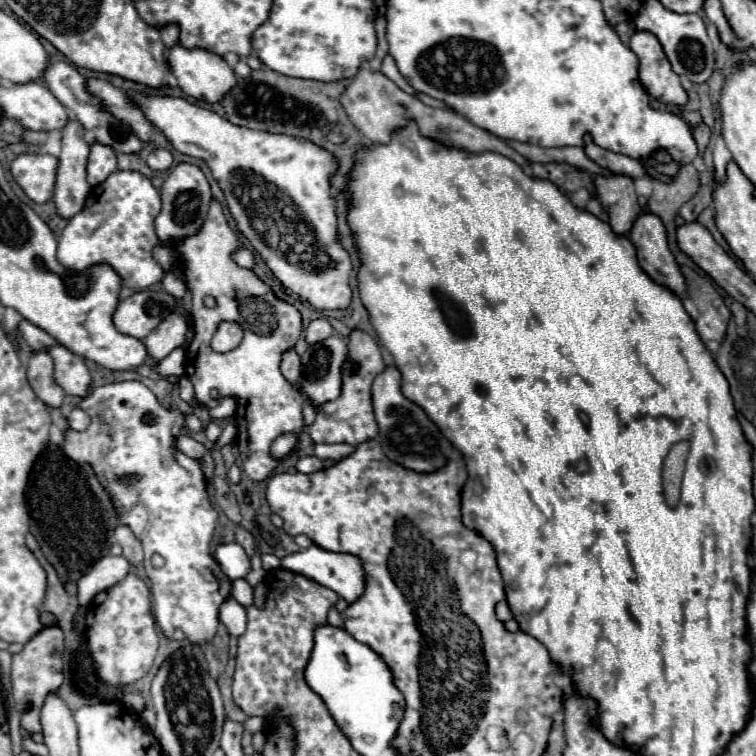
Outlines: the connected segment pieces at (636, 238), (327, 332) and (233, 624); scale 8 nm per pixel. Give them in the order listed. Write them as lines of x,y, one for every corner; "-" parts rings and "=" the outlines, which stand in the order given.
642,211
628,231
630,241
636,245
640,267
660,285
666,285
676,295
686,291
684,277
674,255
668,249
666,229
658,215
=
316,319
306,327
306,341
308,341
308,345
316,345
316,343
328,339
332,333
334,333
334,329
326,319
=
230,595
220,605
220,621
226,625
228,633
234,637
240,637
246,627
246,609

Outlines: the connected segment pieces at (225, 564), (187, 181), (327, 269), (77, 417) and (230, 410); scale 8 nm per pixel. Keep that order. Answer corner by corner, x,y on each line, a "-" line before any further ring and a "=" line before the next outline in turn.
236,541
230,543
218,543
216,551
214,551
214,559
218,561
220,569
224,571
224,575
234,581
240,577
246,577
250,571
250,559
244,553
242,545
=
178,163
170,171
166,181
162,183
160,197
162,197
162,209
156,217
154,229
164,245
172,245
174,239
194,235
200,229
200,225
204,223
204,215
208,213
208,207
210,207
212,191
210,191
210,183
208,183
206,175
202,173
202,169
198,165
=
126,93
130,101
142,109
144,117
164,133
180,153
204,159
212,169
214,179
226,195
228,209
238,223
238,229
262,255
270,271
280,279
280,283
292,293
304,297
316,309
344,309
350,305
352,289
348,277
352,263
348,253
336,239
336,213
334,199
328,193
330,177
336,171
334,157
306,139
292,139
288,135
272,135
266,131
252,131
248,127
232,127
226,119
220,119
214,111
192,105
180,97
168,95
146,95
146,93
=
76,407
76,409
70,413
70,417
68,417
68,425
70,425
70,429
74,429
74,431
84,431
84,429
90,425
90,417
88,417
86,411
82,411
80,407
=
224,397
224,399
220,401
220,405
218,405
218,407
208,409
208,413
210,413
210,417
212,417
212,419
232,417
232,415
234,415
234,411
236,411
236,397

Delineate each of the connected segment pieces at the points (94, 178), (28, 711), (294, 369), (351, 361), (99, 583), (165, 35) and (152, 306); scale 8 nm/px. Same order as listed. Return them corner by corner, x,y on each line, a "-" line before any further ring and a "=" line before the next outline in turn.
92,143
86,171
88,171
88,183
92,187
104,183
104,179
108,179
108,175
116,171
116,151
108,145
=
44,627
38,631
20,653
12,655
12,689
16,709
22,715
22,727
32,735
40,733
40,707
48,691
58,691
62,685
62,649
64,633
60,627
=
294,349
284,351
282,355
282,375
298,389
300,387
300,355
=
352,329
348,335
348,357
342,365
342,393
336,401
324,405
318,409
316,421
310,425
310,437
314,443
350,443
360,445
368,439
374,439
378,435
374,411
372,411
372,397
370,387
378,373
382,373
386,367
380,345
374,337
370,337
362,329
=
106,555
94,563
94,567
78,579
78,603
90,603
100,591
116,585
130,571
130,563
124,557
=
174,23
164,25
164,27
160,29
160,35
162,35
162,41
164,41
166,47
172,47
172,45
178,41
178,33
180,33
180,29
178,29
178,25
174,25
=
138,291
120,301
114,313
114,325
124,335
144,339
180,305
182,301
166,291

